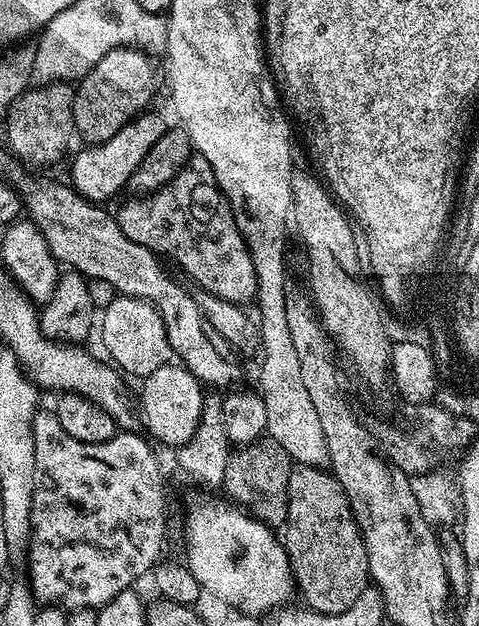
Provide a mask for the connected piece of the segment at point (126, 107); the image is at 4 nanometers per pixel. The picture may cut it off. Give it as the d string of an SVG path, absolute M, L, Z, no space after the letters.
M133 46L117 48L104 54L104 58L100 58L100 62L96 62L93 70L77 81L74 88L74 130L79 137L82 135L86 139L87 145L104 143L108 138L115 136L125 124L129 124L135 116L139 115L138 103L147 100L150 86L148 80L150 64L146 59L148 59L147 53Z

